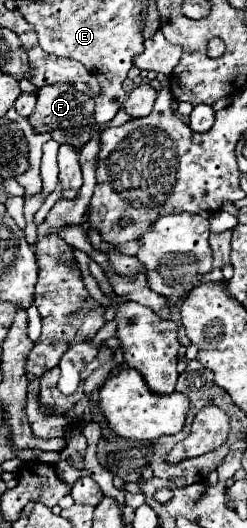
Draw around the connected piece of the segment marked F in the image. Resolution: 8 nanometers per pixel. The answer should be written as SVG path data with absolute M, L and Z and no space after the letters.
M52 83L44 85L38 91L38 103L34 113L28 117L30 125L40 131L48 131L54 141L68 143L74 147L82 147L86 139L90 139L90 119L94 111L94 99L82 91L76 91L72 83Z

